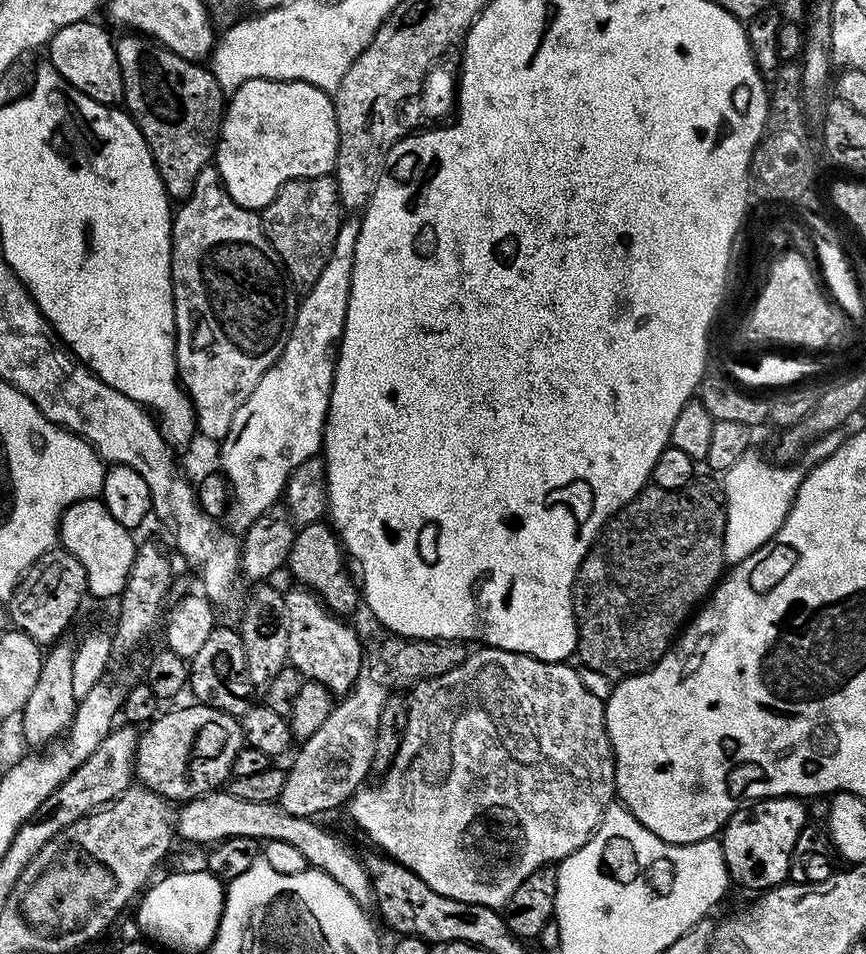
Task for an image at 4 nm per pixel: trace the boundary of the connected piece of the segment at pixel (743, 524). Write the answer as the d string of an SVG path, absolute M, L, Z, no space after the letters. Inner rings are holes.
M750 450L730 470L723 473L722 487L724 490L724 506L726 508L726 534L724 535L724 558L729 565L741 564L754 550L758 550L766 542L778 534L782 522L788 517L792 508L792 500L801 480L804 479L805 469L785 466L771 459L763 460Z

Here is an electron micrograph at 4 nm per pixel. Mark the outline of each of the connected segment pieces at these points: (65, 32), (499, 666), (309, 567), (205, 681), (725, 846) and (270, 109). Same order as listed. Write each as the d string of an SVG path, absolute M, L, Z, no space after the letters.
M95 19L79 20L70 26L62 26L58 34L54 34L46 45L46 59L53 64L53 72L62 74L62 78L70 86L94 98L100 104L119 105L124 99L124 83L122 70L116 53L116 40L100 24L95 24Z
M480 646L475 649L450 674L424 680L411 689L408 700L408 721L402 746L388 767L387 772L379 777L377 784L369 783L360 788L350 801L352 820L368 835L372 844L377 844L383 855L391 856L402 866L406 866L430 890L438 890L446 898L454 898L467 904L481 904L487 908L503 909L510 894L534 874L534 870L555 865L574 854L596 833L604 812L614 803L616 796L616 759L612 753L612 743L606 730L604 717L605 701L600 700L584 685L584 680L571 668L571 663L557 662L547 664L526 654L518 654L501 648Z
M320 521L303 525L297 531L286 568L287 571L290 570L301 587L315 592L335 616L348 618L356 607L361 607L362 596L359 587L354 586L344 560L346 561L346 556L339 536L333 531L331 525Z
M218 626L206 638L206 642L194 654L188 666L188 688L201 704L222 710L237 718L243 717L253 699L254 685L246 670L246 654L242 650L242 638L235 627Z
M772 796L769 800L757 800L742 806L729 818L719 837L720 849L728 867L728 875L733 885L741 884L744 888L760 888L767 890L777 887L788 880L790 854L794 850L794 842L798 842L798 834L809 823L808 812L804 809L805 801L794 796Z
M251 80L246 82L238 91L231 93L224 110L224 121L220 124L220 138L216 141L216 154L214 166L220 171L220 181L224 183L224 188L238 202L238 206L251 208L253 210L263 210L278 194L278 190L286 182L297 180L303 176L326 176L335 169L336 155L338 154L338 126L336 125L336 105L333 97L321 88L310 86L301 80Z

